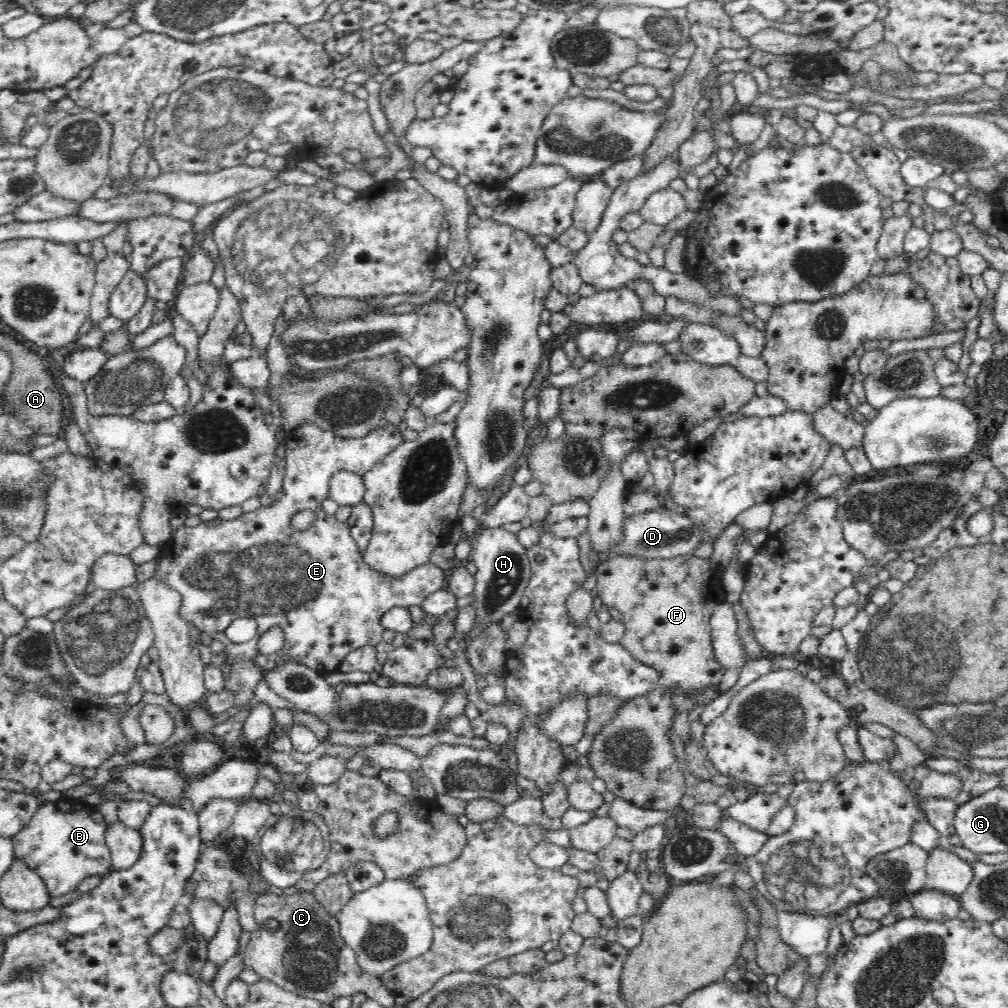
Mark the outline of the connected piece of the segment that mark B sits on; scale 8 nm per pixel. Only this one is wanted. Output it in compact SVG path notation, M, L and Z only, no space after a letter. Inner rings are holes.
M62 797L38 807L32 820L13 838L15 859L26 864L44 881L48 897L58 898L90 876L110 875L114 871L105 841L107 822L97 807L84 800Z

